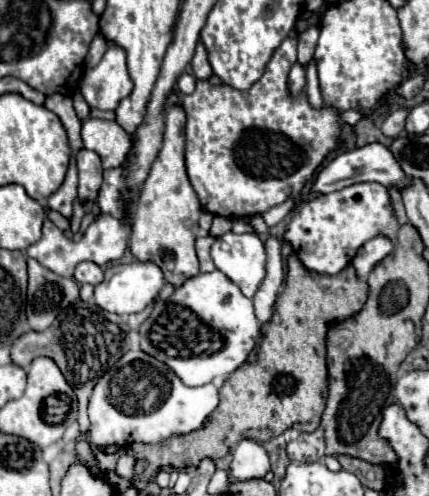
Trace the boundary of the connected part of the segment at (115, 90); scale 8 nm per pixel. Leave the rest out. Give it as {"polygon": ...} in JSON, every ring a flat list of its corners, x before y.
{"polygon":[[110,45,102,61,84,73,80,91,90,107,100,111,114,111,118,103,132,91,132,79,126,69,124,49]]}

